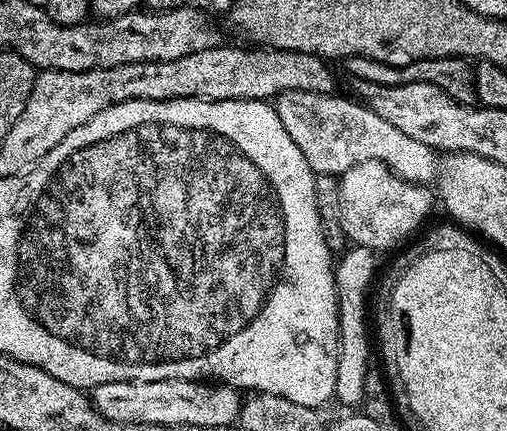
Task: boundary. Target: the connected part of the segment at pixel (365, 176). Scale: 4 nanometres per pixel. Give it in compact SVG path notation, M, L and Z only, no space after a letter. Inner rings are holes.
M369 160L368 162L362 162L361 164L357 164L353 168L349 168L341 175L341 181L338 183L339 185L339 198L340 198L340 214L341 214L341 228L343 229L344 236L346 241L351 244L358 244L360 246L368 246L369 249L382 252L382 250L391 250L394 246L399 246L403 241L406 240L407 237L410 236L411 233L414 232L415 229L418 228L419 225L422 224L423 221L427 218L427 213L431 210L431 198L433 202L433 194L431 194L426 185L416 184L414 182L406 182L404 178L399 178L390 168L388 168L385 164L381 164L375 160Z

